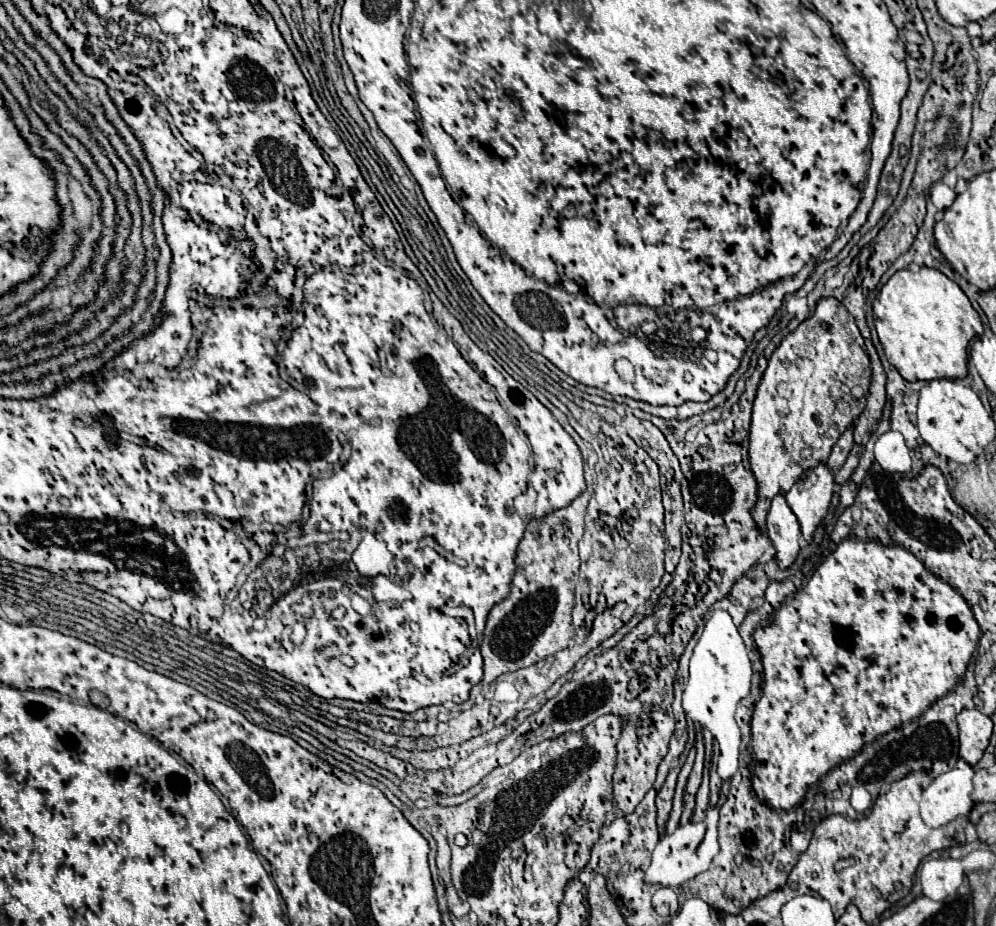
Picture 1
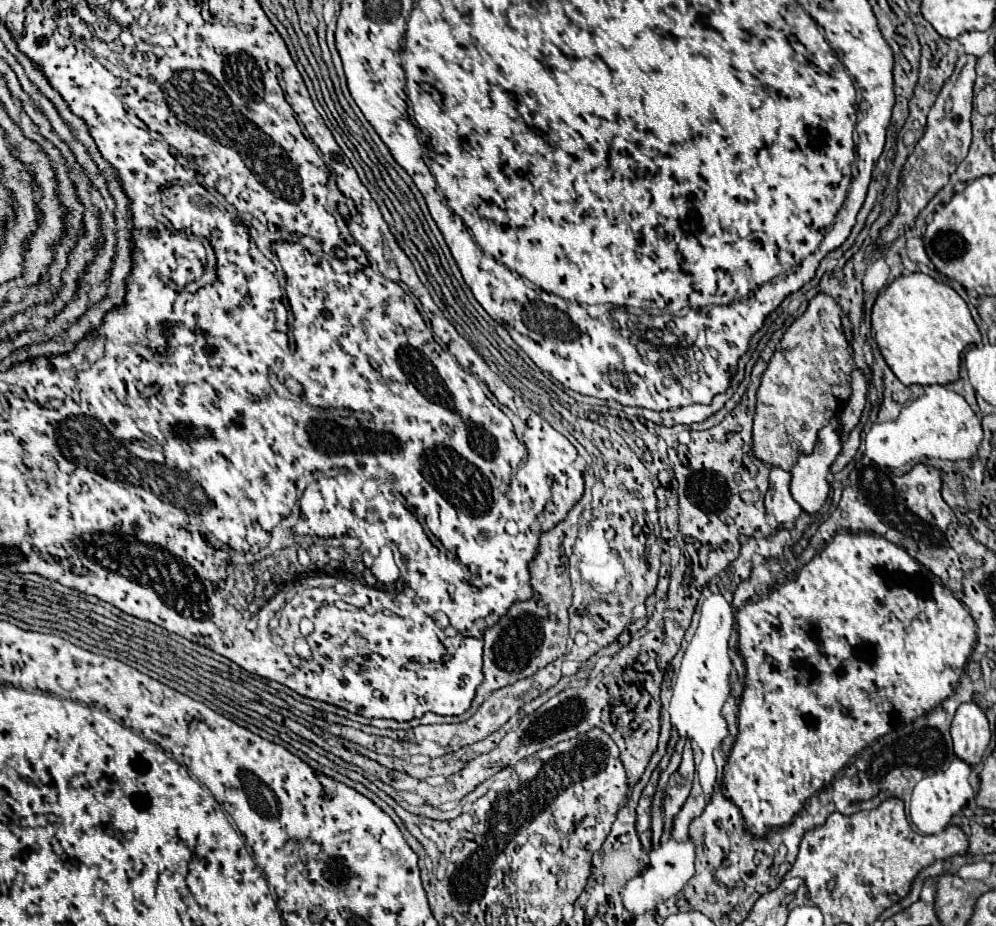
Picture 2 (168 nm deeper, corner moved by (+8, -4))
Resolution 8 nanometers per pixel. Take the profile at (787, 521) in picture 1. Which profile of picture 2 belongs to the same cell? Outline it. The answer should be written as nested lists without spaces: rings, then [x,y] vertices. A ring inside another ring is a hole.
[[[780,468],[770,470],[770,488],[764,506],[766,514],[776,518],[776,530],[794,530],[794,522],[802,510],[790,496],[790,472]]]

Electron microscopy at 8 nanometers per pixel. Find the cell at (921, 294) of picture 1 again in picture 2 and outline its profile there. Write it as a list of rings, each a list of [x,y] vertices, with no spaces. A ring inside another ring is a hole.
[[[914,272],[908,276],[896,278],[890,286],[886,286],[874,306],[872,306],[872,332],[874,340],[880,348],[880,354],[884,356],[888,368],[894,372],[894,376],[910,386],[910,384],[950,384],[958,378],[960,370],[960,354],[968,344],[980,342],[978,326],[972,320],[972,314],[968,310],[968,304],[946,284],[936,282],[934,278]]]

